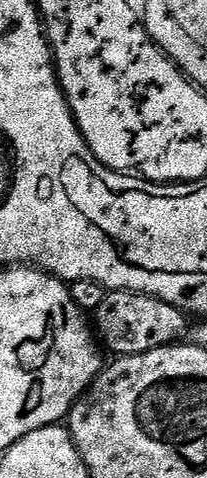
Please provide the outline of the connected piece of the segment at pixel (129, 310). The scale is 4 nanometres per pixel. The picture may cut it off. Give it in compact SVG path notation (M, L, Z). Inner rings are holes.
M109 291L91 315L96 338L106 352L114 351L112 354L117 357L142 355L176 344L180 340L177 338L180 335L182 338L186 332L185 319L187 320L186 312L180 311L175 305L150 295L141 295L137 291Z

